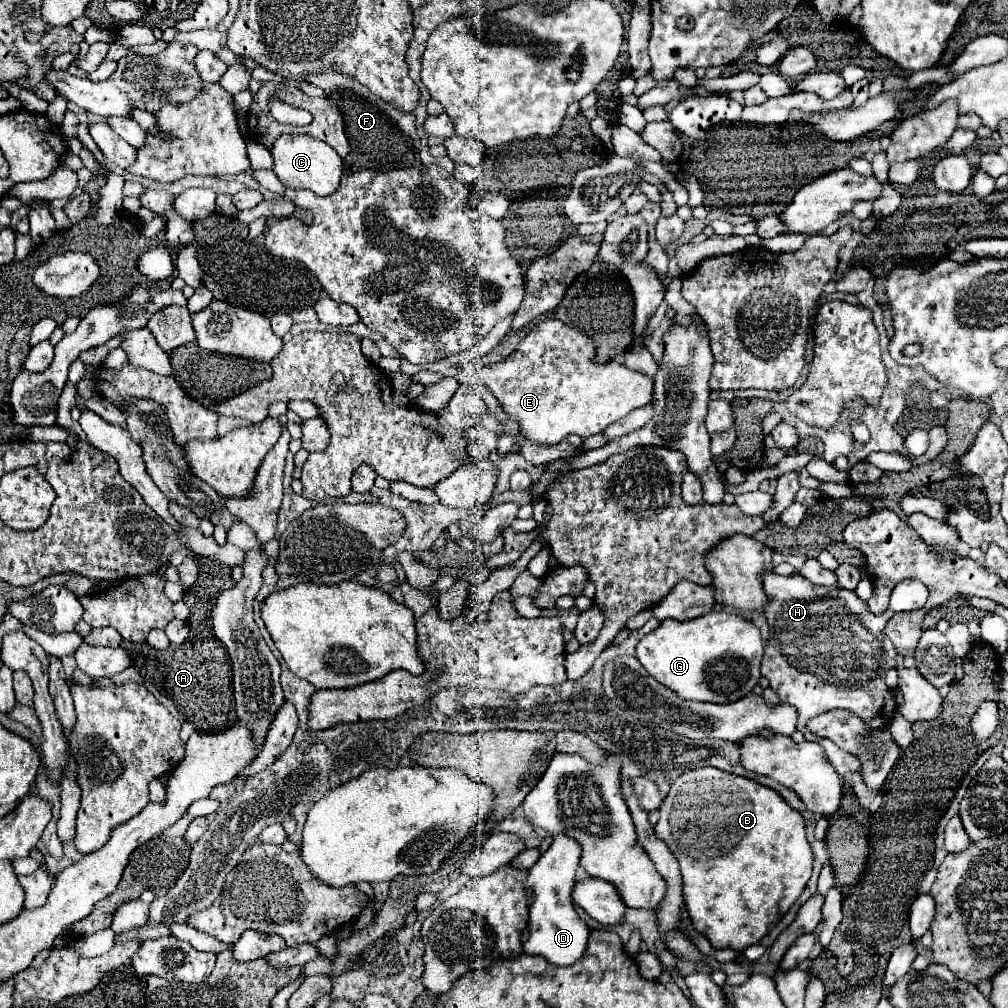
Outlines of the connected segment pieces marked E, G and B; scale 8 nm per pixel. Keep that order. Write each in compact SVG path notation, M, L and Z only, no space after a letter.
M550 318L534 326L534 330L522 340L514 354L498 364L478 370L478 376L498 398L504 414L518 424L520 434L538 446L558 444L570 434L578 434L582 438L602 434L602 430L618 418L624 418L628 412L652 402L654 392L654 382L648 376L638 374L618 362L596 362L596 350L592 348L592 340L586 334L580 334L560 320Z
M708 612L694 620L664 620L636 646L636 658L646 672L684 700L730 704L752 692L760 678L764 644L760 630L728 612Z
M698 768L698 770L690 770L686 774L680 774L674 784L670 786L668 796L664 798L662 806L660 806L660 820L654 826L656 830L656 838L666 842L666 846L674 852L674 856L680 862L680 872L682 872L682 882L684 882L684 904L692 922L692 928L702 934L704 938L710 940L710 944L714 948L732 948L736 952L742 952L744 948L748 948L750 944L760 942L760 938L764 938L782 918L782 914L786 914L790 910L790 906L796 902L796 898L802 894L802 890L806 888L810 876L812 876L812 862L814 862L814 852L812 846L806 838L806 822L802 818L802 814L798 810L794 810L776 790L762 786L754 780L718 770L718 768Z

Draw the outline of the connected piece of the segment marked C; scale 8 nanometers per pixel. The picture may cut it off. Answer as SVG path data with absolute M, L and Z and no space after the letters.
M282 134L280 138L276 138L270 152L274 158L274 174L286 188L304 188L312 190L318 196L328 196L340 184L342 158L336 154L332 146L324 144L322 140L298 134Z

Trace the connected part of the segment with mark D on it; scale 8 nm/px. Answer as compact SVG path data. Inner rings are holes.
M560 834L558 838L554 838L550 848L538 858L538 862L532 868L528 868L526 892L530 902L528 904L530 938L524 944L524 952L546 956L548 962L554 962L558 966L574 964L584 954L586 940L590 934L590 928L578 918L572 898L568 896L576 882L578 862L580 862L578 842Z

